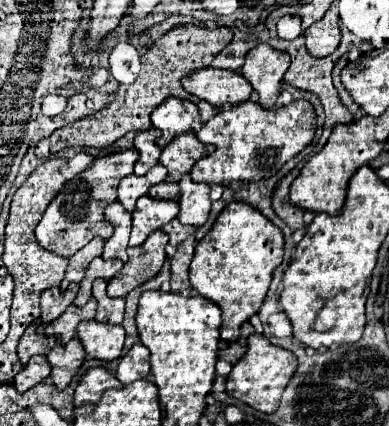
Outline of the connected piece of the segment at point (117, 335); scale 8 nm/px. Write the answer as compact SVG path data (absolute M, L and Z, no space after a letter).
M90 320L90 322L78 324L76 338L82 342L90 358L110 362L122 356L126 334L122 326L112 326L112 324Z

